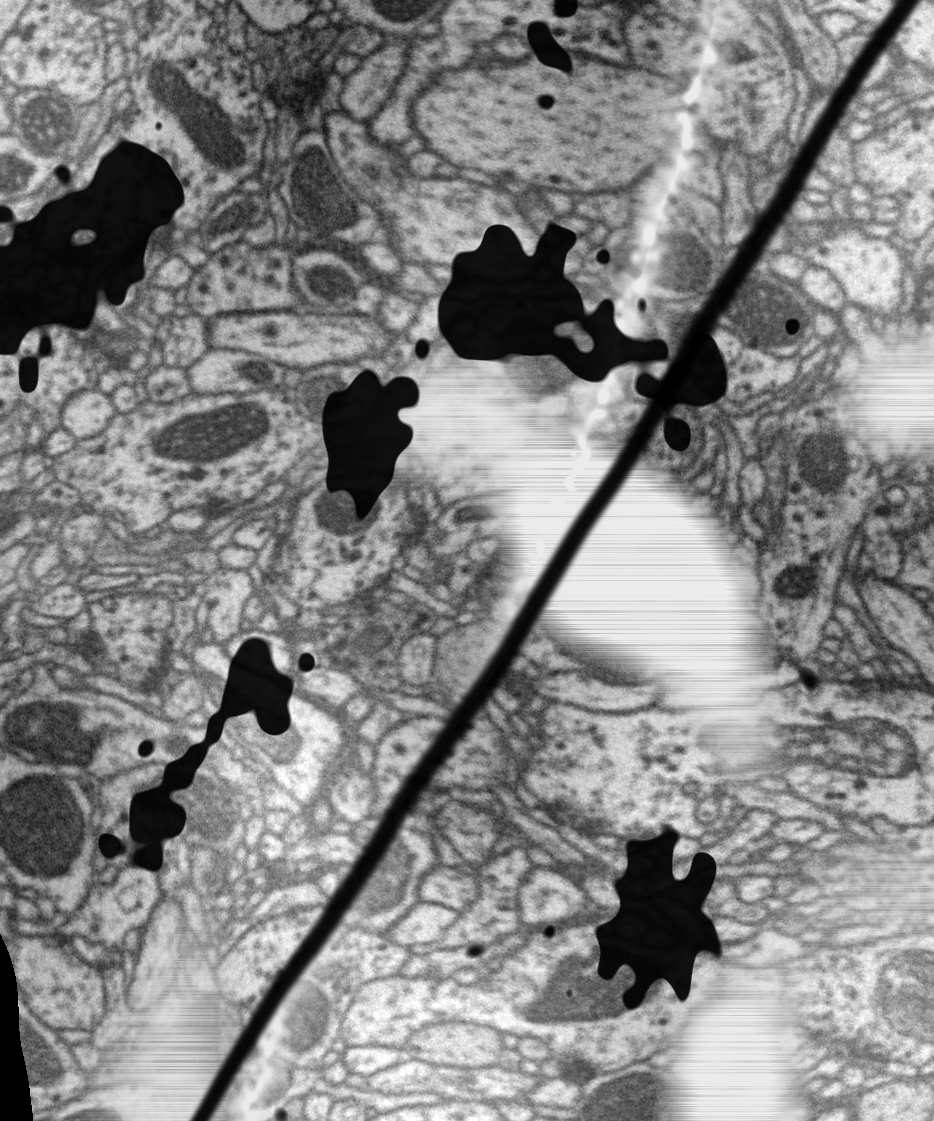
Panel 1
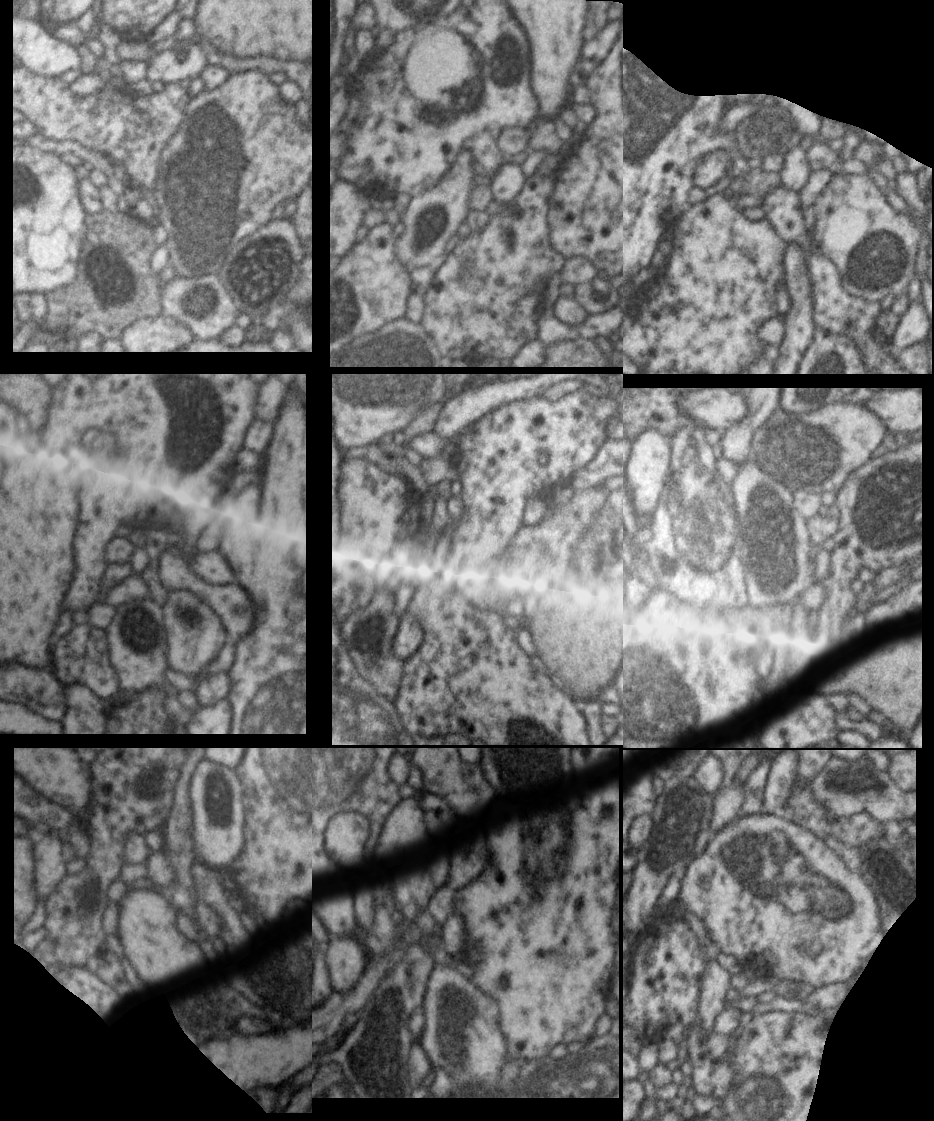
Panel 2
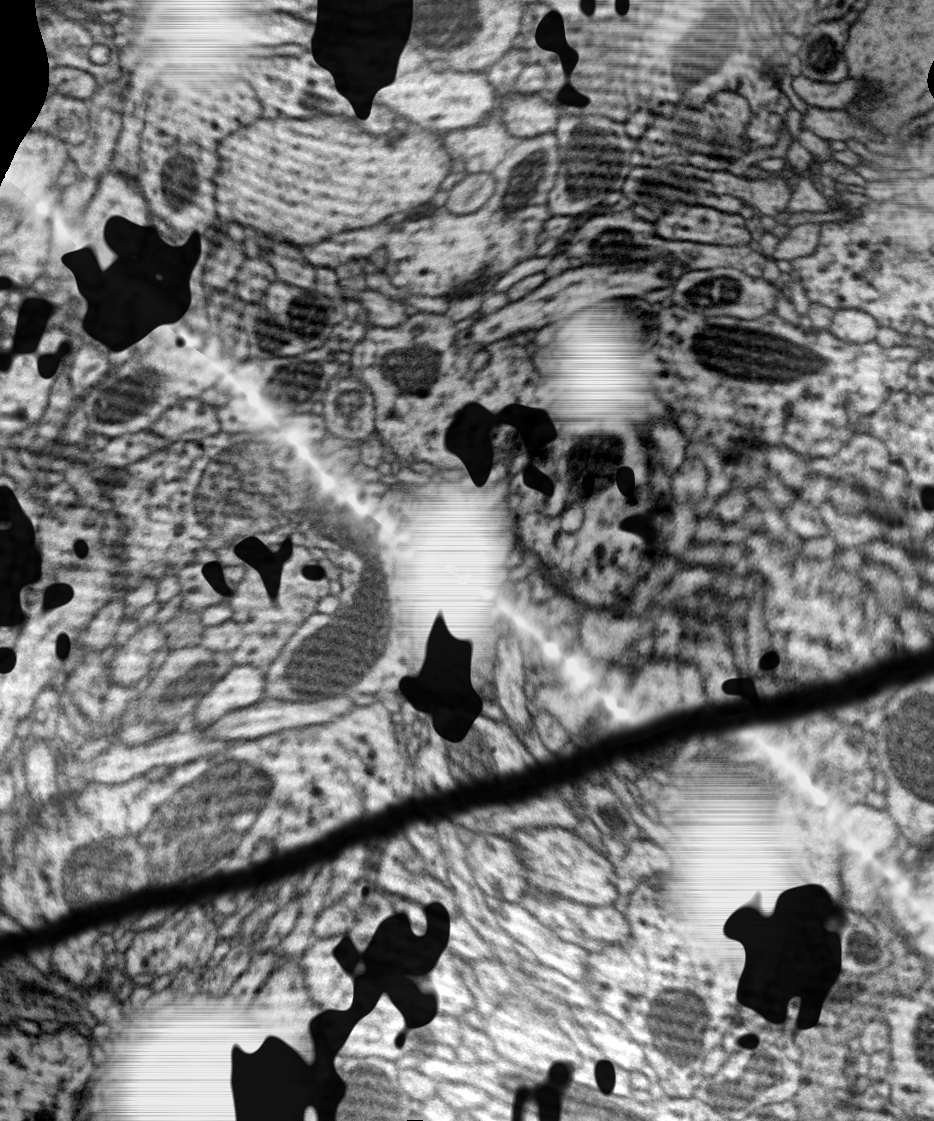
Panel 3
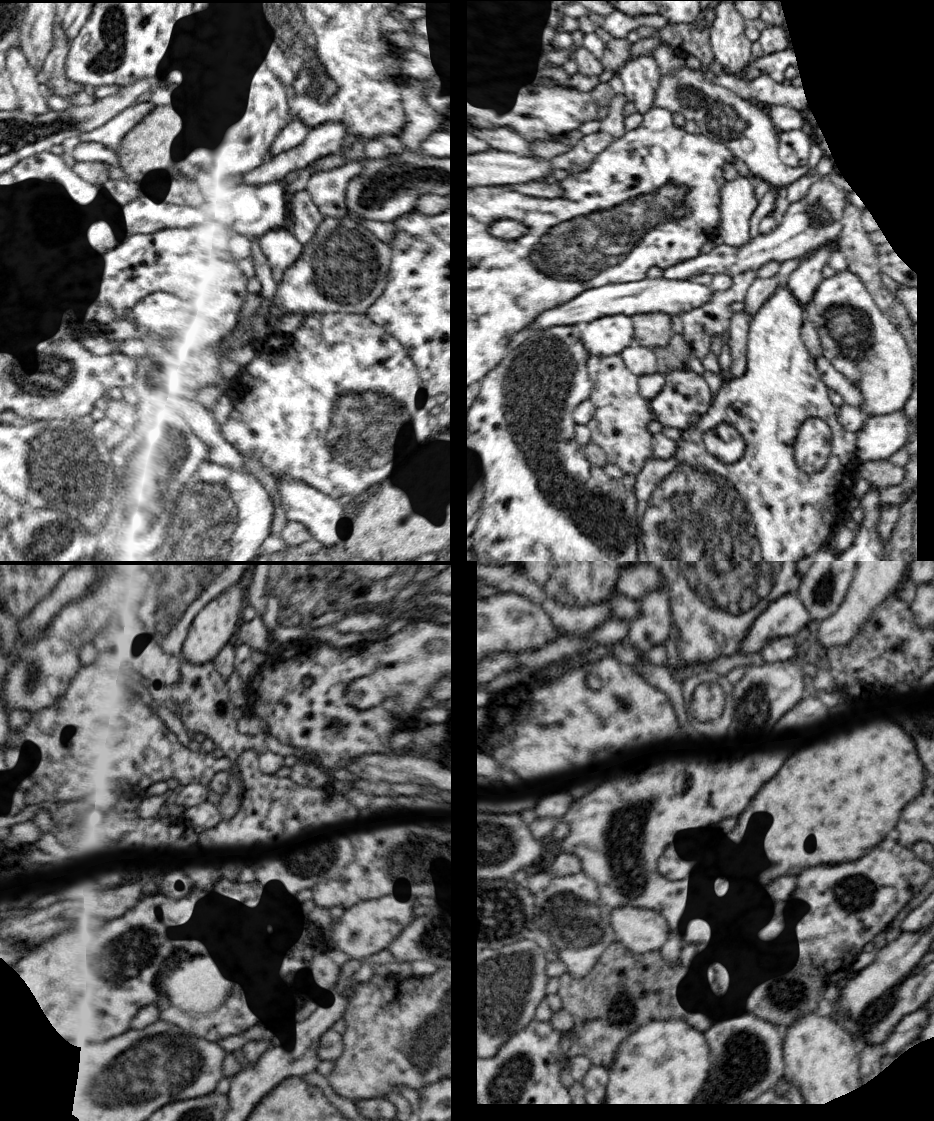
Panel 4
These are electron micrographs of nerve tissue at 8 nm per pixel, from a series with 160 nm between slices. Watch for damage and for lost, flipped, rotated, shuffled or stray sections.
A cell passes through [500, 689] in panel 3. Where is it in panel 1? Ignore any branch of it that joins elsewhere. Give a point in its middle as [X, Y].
[417, 657]

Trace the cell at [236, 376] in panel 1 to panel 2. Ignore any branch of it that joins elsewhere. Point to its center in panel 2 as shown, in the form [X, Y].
[430, 220]

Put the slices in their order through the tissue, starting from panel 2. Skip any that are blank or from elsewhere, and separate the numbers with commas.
2, 4, 3, 1

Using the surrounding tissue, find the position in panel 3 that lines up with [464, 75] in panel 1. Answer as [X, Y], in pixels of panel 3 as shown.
[422, 109]

